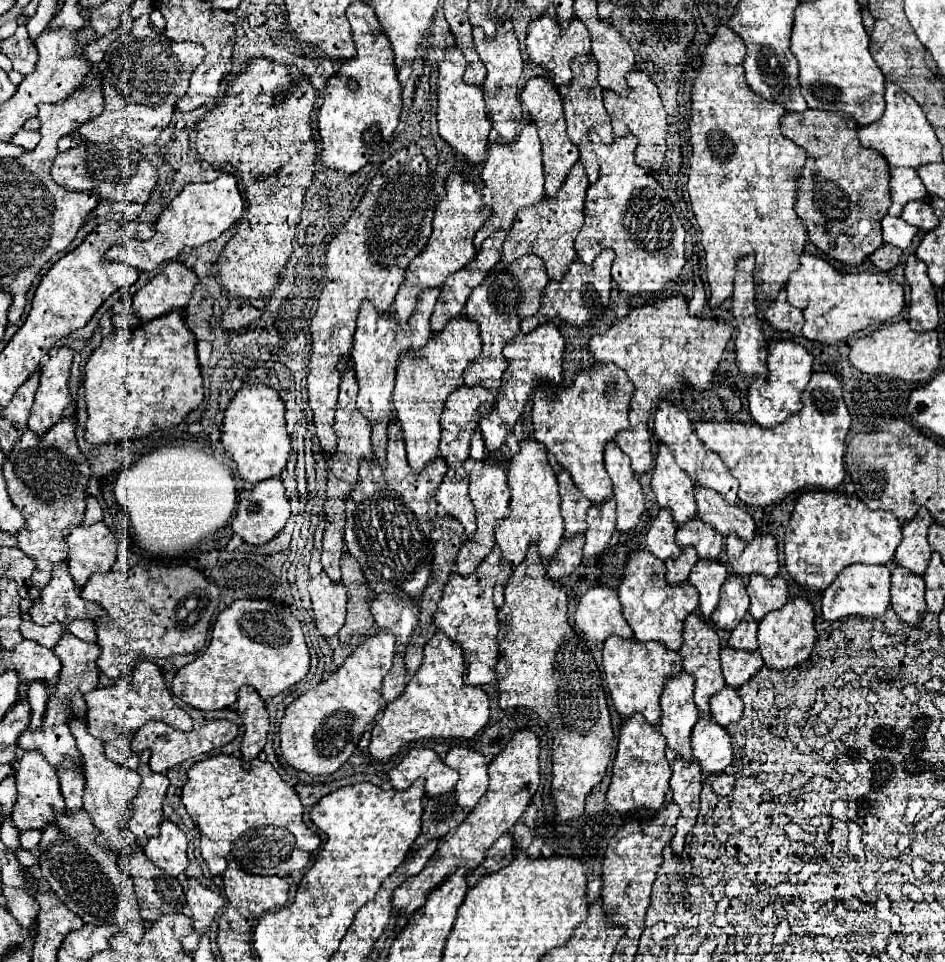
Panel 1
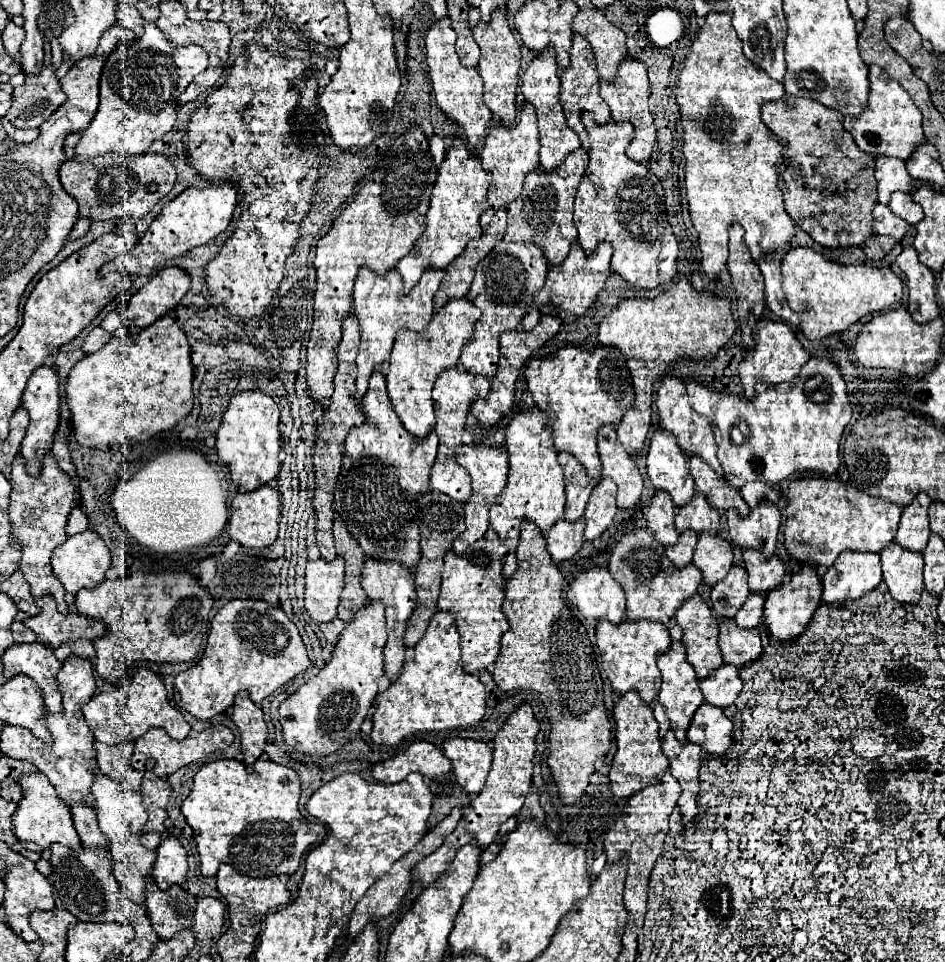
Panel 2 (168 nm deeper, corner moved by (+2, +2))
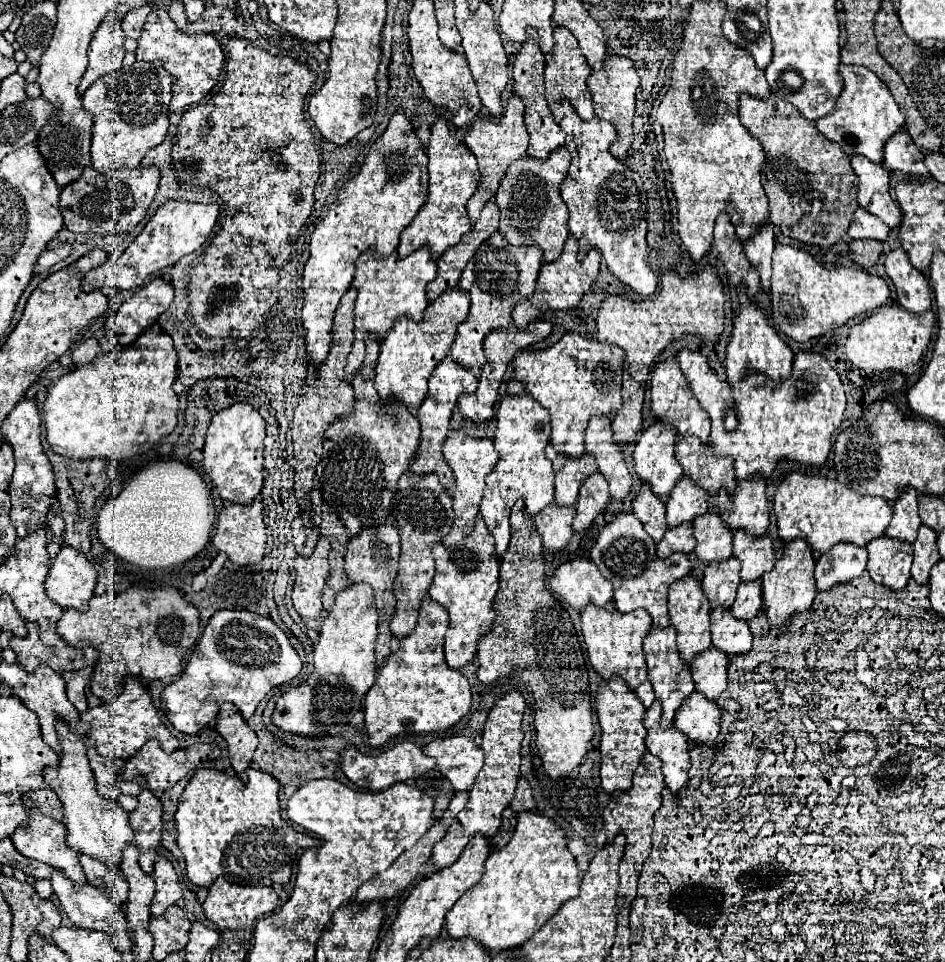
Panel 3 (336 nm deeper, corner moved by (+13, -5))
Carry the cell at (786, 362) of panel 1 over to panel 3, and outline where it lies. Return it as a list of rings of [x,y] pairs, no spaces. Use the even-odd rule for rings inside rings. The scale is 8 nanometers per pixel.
[[[745,300],[745,304],[741,306],[741,310],[735,316],[735,322],[733,322],[733,332],[731,332],[731,338],[729,338],[729,344],[727,344],[727,360],[725,360],[727,380],[731,384],[737,384],[745,376],[747,366],[761,372],[761,374],[767,374],[775,382],[789,378],[791,366],[793,366],[791,348],[779,338],[775,328],[769,326],[765,312],[753,300]]]

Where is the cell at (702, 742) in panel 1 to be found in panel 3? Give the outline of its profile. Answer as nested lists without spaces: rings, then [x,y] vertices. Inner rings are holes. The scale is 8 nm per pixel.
[[[693,692],[681,704],[681,710],[677,710],[673,724],[677,730],[687,734],[689,740],[713,746],[719,734],[719,720],[721,720],[719,706],[715,702],[709,702],[703,694]]]

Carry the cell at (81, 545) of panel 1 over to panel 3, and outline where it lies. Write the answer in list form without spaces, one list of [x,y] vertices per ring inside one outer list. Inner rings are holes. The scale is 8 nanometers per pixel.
[[[63,546],[49,568],[45,592],[63,610],[75,608],[85,612],[93,596],[95,578],[97,572],[89,560],[79,550]]]

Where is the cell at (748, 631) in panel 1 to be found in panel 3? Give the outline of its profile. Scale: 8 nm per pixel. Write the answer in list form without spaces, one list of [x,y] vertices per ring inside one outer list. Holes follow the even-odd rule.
[[[741,582],[737,590],[737,598],[731,606],[731,612],[739,620],[751,620],[761,610],[761,582]]]

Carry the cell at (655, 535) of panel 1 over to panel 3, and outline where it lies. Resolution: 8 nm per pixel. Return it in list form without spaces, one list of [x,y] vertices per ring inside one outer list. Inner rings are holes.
[[[643,484],[637,498],[633,500],[633,514],[643,522],[647,534],[657,542],[661,542],[667,522],[665,522],[665,504],[659,496],[655,496],[649,484]]]

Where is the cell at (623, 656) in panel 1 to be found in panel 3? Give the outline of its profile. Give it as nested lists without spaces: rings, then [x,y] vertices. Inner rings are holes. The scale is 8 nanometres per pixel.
[[[585,606],[585,610],[581,612],[581,630],[591,666],[605,680],[611,676],[621,676],[631,690],[635,690],[639,684],[647,680],[647,666],[641,644],[649,628],[651,618],[647,610],[633,610],[629,614],[621,614],[619,610]]]

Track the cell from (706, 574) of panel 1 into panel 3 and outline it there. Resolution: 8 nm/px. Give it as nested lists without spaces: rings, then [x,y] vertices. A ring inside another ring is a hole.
[[[709,508],[709,512],[705,512],[701,518],[695,518],[693,528],[697,538],[695,556],[699,560],[709,564],[713,560],[723,562],[731,556],[733,532],[729,530],[729,526],[721,522],[721,516],[717,510]]]

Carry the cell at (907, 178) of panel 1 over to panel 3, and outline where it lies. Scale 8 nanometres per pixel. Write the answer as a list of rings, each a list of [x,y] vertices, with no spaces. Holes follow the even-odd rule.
[[[851,156],[851,166],[859,178],[859,206],[867,206],[869,198],[875,192],[887,192],[889,190],[889,174],[883,166],[869,162],[867,158],[861,156]]]

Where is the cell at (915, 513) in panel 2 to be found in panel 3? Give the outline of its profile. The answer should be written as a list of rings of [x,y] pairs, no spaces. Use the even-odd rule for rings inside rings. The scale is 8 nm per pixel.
[[[909,486],[893,504],[893,518],[885,530],[887,536],[913,542],[917,538],[917,528],[921,526],[917,512],[917,490]]]

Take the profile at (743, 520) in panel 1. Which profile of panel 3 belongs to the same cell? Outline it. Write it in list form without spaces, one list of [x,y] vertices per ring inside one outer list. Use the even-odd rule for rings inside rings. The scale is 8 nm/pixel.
[[[693,436],[679,438],[675,446],[675,456],[681,462],[685,474],[691,476],[693,482],[705,488],[709,494],[719,492],[723,480],[729,492],[735,490],[737,478],[733,474],[733,458],[713,454],[711,444],[703,444],[699,438]]]

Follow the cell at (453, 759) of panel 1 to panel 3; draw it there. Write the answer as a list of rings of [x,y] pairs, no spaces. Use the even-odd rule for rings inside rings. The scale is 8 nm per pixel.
[[[449,736],[429,742],[423,752],[437,760],[439,772],[457,792],[471,790],[477,772],[483,766],[483,750],[469,736]]]

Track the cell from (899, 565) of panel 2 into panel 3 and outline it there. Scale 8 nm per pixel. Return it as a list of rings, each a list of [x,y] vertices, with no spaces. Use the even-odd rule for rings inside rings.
[[[883,534],[881,538],[873,538],[873,542],[869,542],[867,552],[867,570],[877,584],[893,590],[905,588],[907,580],[911,578],[909,570],[913,562],[913,544]]]

